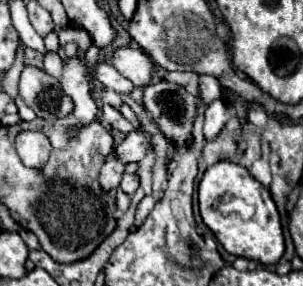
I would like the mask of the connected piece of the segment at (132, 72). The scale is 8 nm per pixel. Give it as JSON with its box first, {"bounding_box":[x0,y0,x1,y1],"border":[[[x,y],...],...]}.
{"bounding_box":[112,47,154,87],"border":[[[118,47],[112,55],[112,65],[136,87],[144,87],[152,79],[154,63],[144,51],[136,47]]]}

